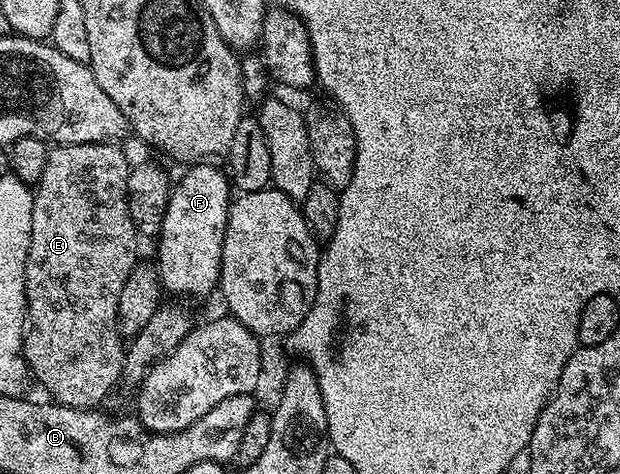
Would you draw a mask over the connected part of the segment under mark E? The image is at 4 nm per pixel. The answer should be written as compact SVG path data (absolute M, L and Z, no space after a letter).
M100 141L99 143L75 143L74 145L59 145L50 148L47 163L43 167L43 175L37 180L33 195L31 243L27 251L27 267L25 268L25 343L23 346L25 364L29 366L32 380L36 384L38 381L50 393L48 396L56 404L66 405L72 409L97 409L100 406L100 401L113 388L118 388L127 348L121 331L117 328L117 312L119 311L119 294L123 292L123 283L127 283L127 275L131 275L131 271L139 264L139 257L137 257L139 232L133 225L126 197L131 161L125 158L121 147L117 143Z

